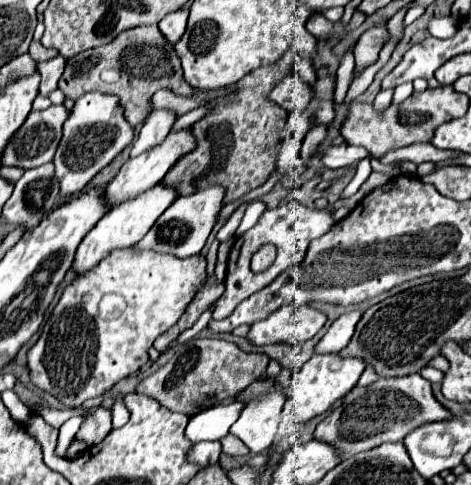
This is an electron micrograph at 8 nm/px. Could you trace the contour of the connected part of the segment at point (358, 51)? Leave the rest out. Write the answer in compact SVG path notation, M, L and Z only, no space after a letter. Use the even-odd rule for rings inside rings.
M377 26L377 28L369 28L367 32L361 34L357 46L355 46L355 78L371 64L377 62L379 50L383 48L383 40L385 40L385 28Z

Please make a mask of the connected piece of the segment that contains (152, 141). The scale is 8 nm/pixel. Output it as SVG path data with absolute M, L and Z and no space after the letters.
M155 110L153 114L149 114L149 118L145 120L137 140L133 142L131 158L145 154L145 150L151 150L153 146L161 144L167 138L173 122L175 122L175 114L169 110Z

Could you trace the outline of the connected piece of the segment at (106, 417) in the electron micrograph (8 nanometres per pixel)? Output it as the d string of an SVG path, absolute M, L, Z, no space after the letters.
M99 408L93 416L89 416L77 432L77 438L87 442L87 446L95 446L111 432L111 412L107 408Z

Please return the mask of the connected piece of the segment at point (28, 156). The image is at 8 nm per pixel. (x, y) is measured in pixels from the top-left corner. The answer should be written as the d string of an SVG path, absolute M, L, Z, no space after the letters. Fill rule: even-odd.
M51 106L43 112L31 112L19 134L13 136L3 154L3 166L35 168L53 162L55 148L61 142L61 126L69 118L65 106Z

